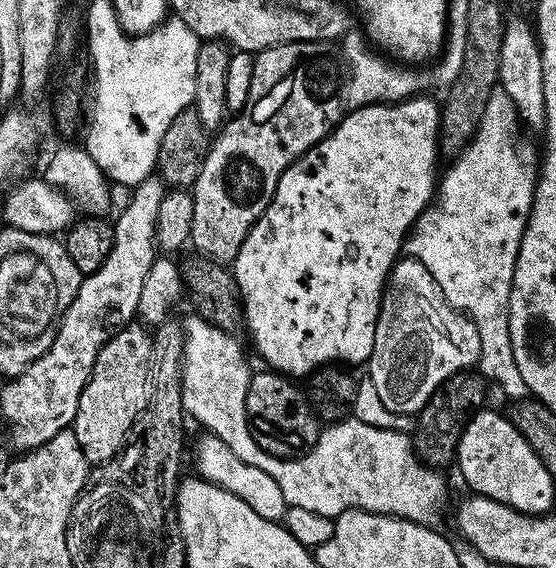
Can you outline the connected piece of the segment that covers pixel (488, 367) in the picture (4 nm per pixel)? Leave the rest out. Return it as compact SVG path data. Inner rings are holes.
M496 87L490 93L486 111L479 120L477 130L468 145L452 162L449 170L444 170L435 189L435 203L430 203L416 221L413 222L404 242L403 249L414 257L439 283L450 307L464 313L475 323L479 331L481 354L476 368L486 382L498 385L509 397L526 396L523 375L515 364L515 351L511 351L511 331L509 330L509 292L515 271L515 259L519 255L519 243L533 210L533 196L537 190L539 153L533 150L529 141L521 138L523 122L511 95Z

